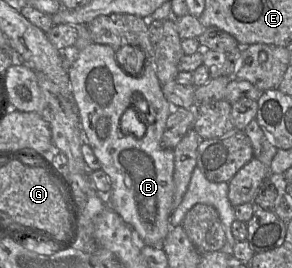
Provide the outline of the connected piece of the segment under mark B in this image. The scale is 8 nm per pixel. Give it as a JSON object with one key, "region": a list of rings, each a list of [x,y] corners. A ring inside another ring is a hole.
{"region":[[[91,43],[78,52],[68,74],[84,130],[84,140],[92,148],[101,164],[101,169],[111,181],[111,190],[106,196],[107,203],[133,228],[140,244],[162,247],[171,228],[170,216],[173,212],[175,192],[174,151],[162,146],[162,135],[173,106],[165,98],[155,71],[155,50],[154,58],[145,58],[141,74],[132,75],[119,64],[117,53],[111,46]],[[136,96],[142,96],[145,99],[148,111],[151,113],[151,122],[147,123],[147,130],[142,138],[124,134],[120,129],[121,116],[128,107],[134,104]]]}

